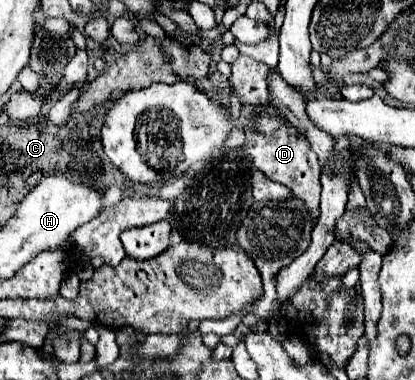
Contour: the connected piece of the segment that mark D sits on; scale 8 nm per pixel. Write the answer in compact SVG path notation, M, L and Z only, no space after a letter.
M259 121L259 129L246 133L245 151L251 155L255 169L263 171L269 179L287 185L297 199L303 201L303 205L309 211L309 221L317 225L319 221L319 193L321 193L321 167L315 157L315 151L311 145L307 145L307 139L303 133L299 133L295 127L279 125L279 121Z

